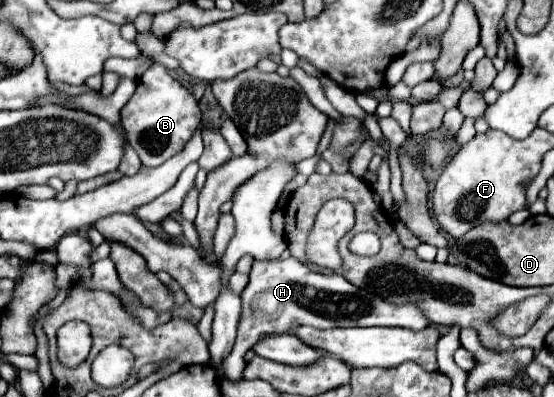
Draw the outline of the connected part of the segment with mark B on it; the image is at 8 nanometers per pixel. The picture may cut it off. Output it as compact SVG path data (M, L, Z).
M153 63L137 83L133 97L121 109L121 125L125 127L129 145L137 151L145 167L159 167L185 147L197 125L201 123L201 109L195 97L173 79L161 63Z

